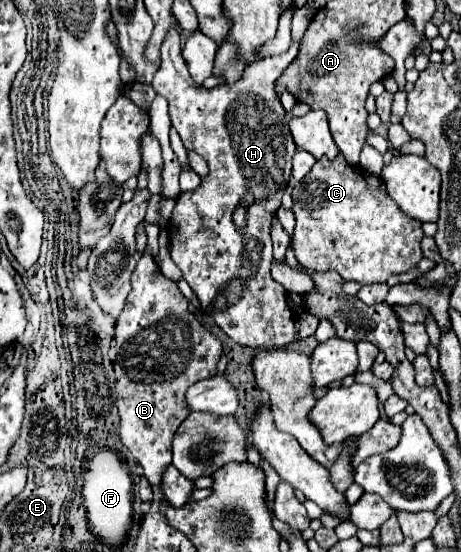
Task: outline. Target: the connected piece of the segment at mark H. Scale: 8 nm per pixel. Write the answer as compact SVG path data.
M171 30L161 46L161 66L151 82L155 92L167 98L171 126L179 132L185 148L195 150L209 164L209 174L201 178L199 188L181 192L175 202L169 222L171 258L199 298L203 312L209 314L233 342L249 348L285 348L293 342L297 332L297 320L287 302L289 292L271 276L271 224L281 208L281 198L291 178L291 158L297 152L275 82L293 62L297 52L299 44L293 42L285 54L269 56L263 62L247 66L237 82L207 90L201 84L195 84L187 74L187 64L183 62L179 46L179 32Z

